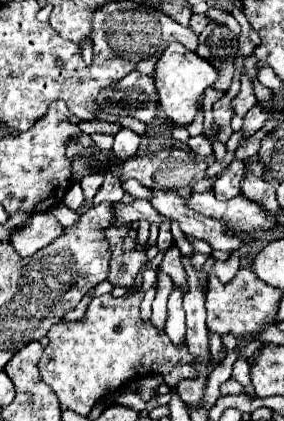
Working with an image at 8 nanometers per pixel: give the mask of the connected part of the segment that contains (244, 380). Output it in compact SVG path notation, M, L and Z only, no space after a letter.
M239 358L233 365L232 376L245 387L251 383L250 369L246 360Z

